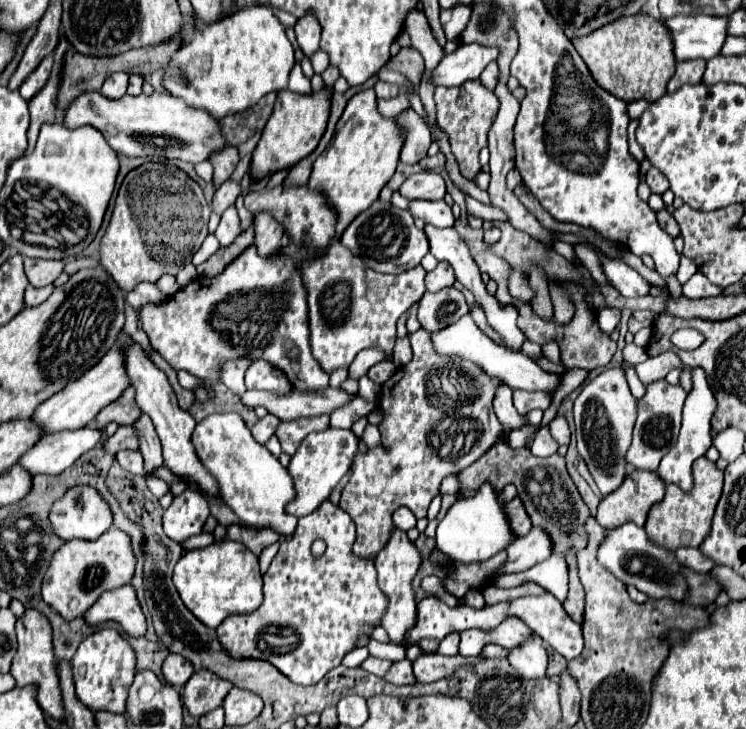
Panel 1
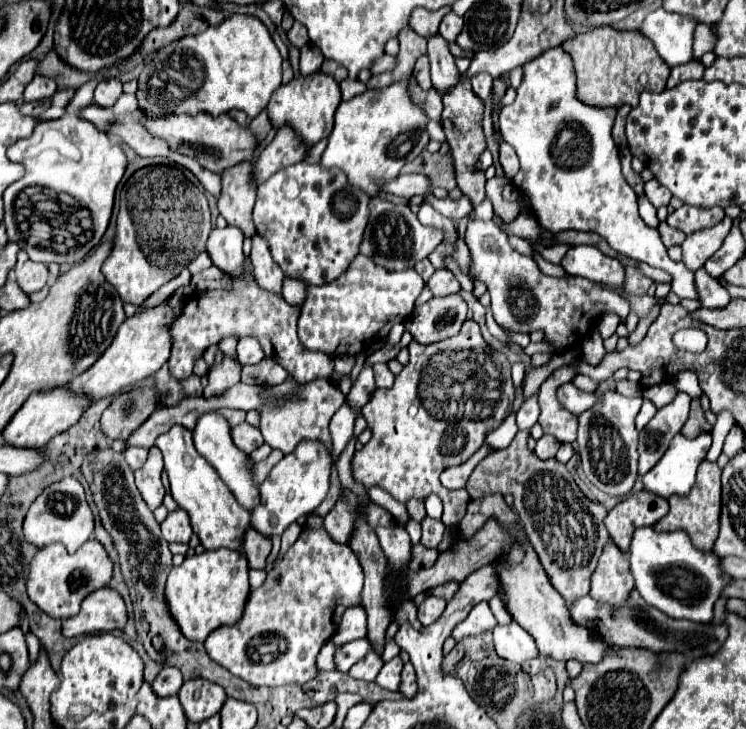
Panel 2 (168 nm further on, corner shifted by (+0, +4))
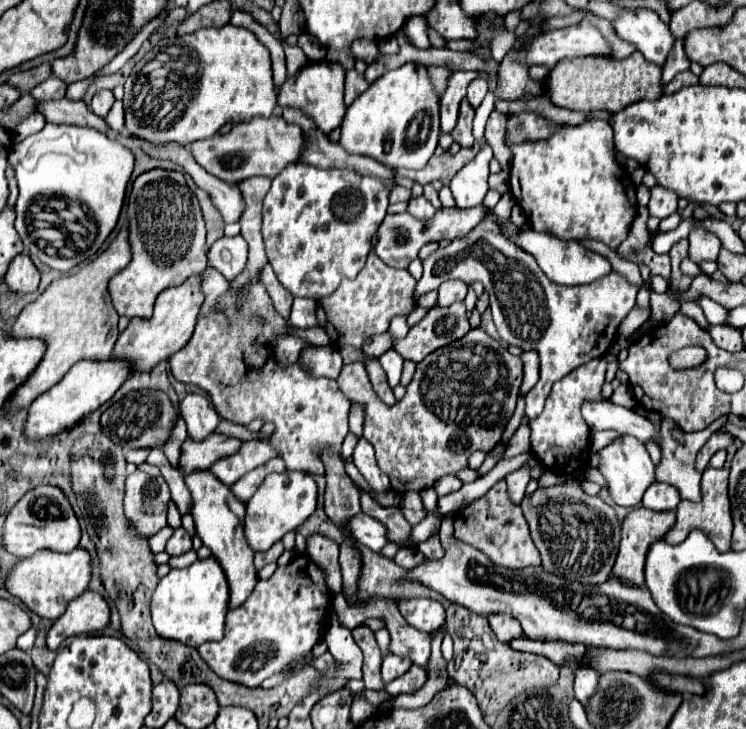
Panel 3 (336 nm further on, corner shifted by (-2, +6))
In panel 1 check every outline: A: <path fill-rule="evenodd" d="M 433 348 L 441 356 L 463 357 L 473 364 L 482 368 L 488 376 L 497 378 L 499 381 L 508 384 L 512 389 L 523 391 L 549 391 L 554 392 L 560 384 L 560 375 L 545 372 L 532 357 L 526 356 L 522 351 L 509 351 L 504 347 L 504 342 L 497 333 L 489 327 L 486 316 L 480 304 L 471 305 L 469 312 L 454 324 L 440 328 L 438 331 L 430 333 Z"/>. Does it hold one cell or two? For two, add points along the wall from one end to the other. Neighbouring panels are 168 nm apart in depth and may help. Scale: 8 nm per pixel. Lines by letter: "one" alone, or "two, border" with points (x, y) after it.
A: two, border (468, 313), (487, 334), (503, 345)

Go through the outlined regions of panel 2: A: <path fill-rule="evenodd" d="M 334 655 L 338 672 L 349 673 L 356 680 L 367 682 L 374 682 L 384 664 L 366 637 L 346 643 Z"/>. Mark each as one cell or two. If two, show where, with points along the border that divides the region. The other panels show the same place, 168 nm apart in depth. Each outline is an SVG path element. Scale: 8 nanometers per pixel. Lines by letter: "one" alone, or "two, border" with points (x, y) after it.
A: two, border (373, 651), (369, 651), (359, 659), (348, 670), (349, 672)

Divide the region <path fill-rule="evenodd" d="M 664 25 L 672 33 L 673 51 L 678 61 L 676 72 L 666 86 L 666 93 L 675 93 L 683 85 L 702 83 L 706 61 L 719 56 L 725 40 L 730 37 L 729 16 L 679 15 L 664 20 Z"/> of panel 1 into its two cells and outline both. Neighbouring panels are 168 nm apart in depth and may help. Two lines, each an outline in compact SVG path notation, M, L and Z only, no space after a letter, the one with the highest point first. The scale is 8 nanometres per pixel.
M679 15L664 20L664 25L672 33L677 61L714 59L730 37L729 16Z
M704 59L682 60L676 64L676 72L666 86L666 93L675 93L683 85L702 83L706 70Z

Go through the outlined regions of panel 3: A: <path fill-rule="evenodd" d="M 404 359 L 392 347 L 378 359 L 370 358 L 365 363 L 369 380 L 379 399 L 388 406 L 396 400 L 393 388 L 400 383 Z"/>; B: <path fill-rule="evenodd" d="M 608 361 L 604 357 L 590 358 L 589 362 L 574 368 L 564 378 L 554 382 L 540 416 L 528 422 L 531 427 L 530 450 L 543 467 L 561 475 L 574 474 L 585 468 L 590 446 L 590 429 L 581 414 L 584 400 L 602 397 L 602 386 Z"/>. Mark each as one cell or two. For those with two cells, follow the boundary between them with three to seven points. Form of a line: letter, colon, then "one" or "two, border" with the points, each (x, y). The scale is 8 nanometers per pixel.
A: two, border (378, 358), (385, 374), (391, 389)
B: one

